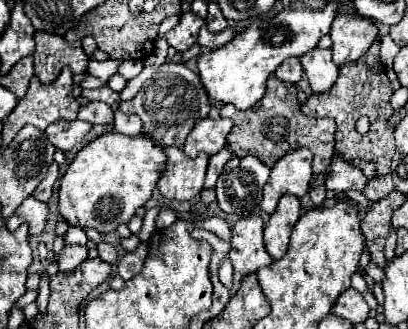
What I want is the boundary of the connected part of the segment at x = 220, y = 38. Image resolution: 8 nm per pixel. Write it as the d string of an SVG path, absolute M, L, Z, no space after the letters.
M203 26L203 28L199 30L197 41L199 43L199 46L213 50L213 48L221 48L223 44L227 44L227 42L234 38L236 33L237 32L235 28L233 27L226 28L219 33L213 33L209 32L209 30Z

